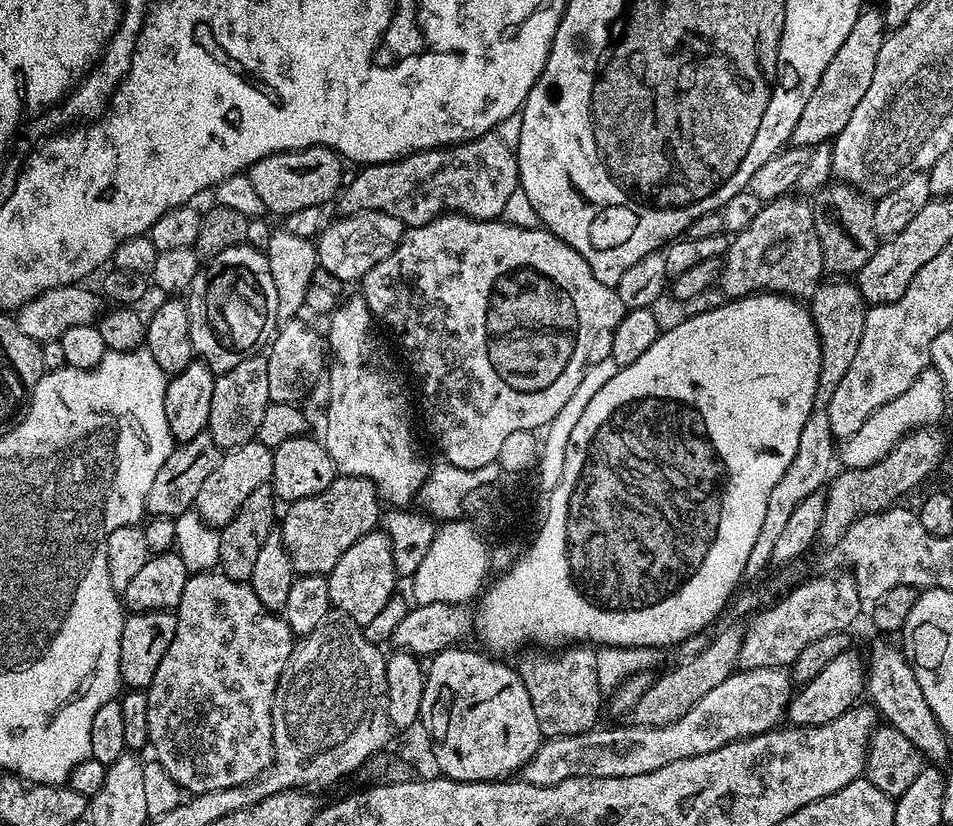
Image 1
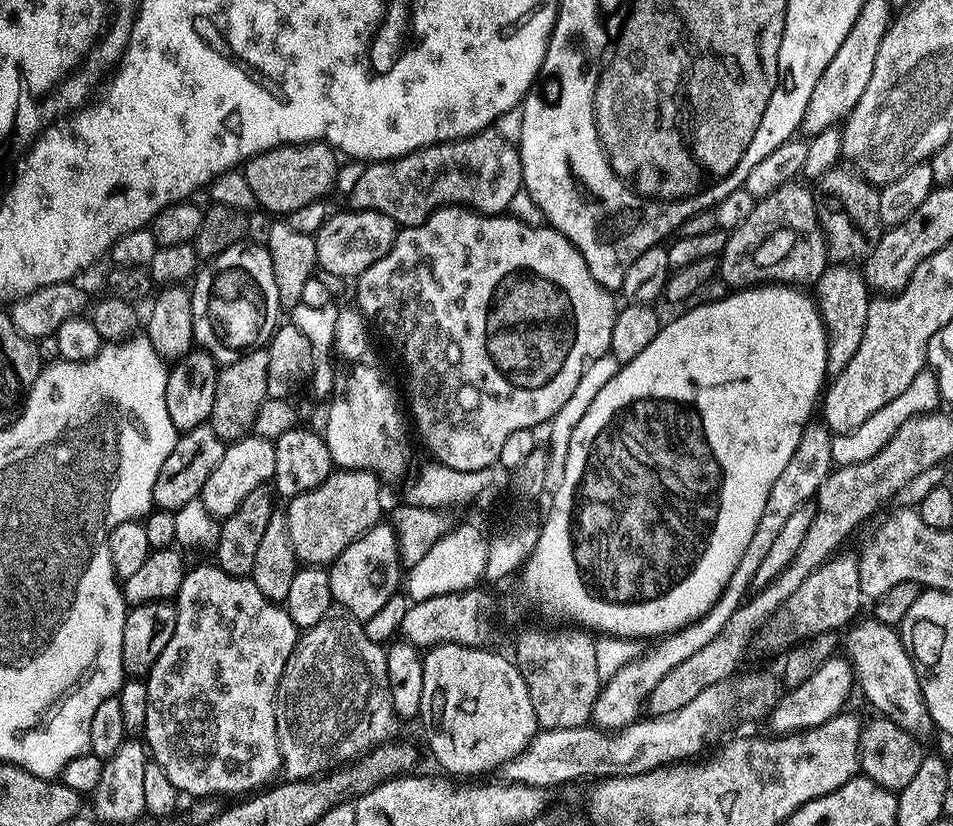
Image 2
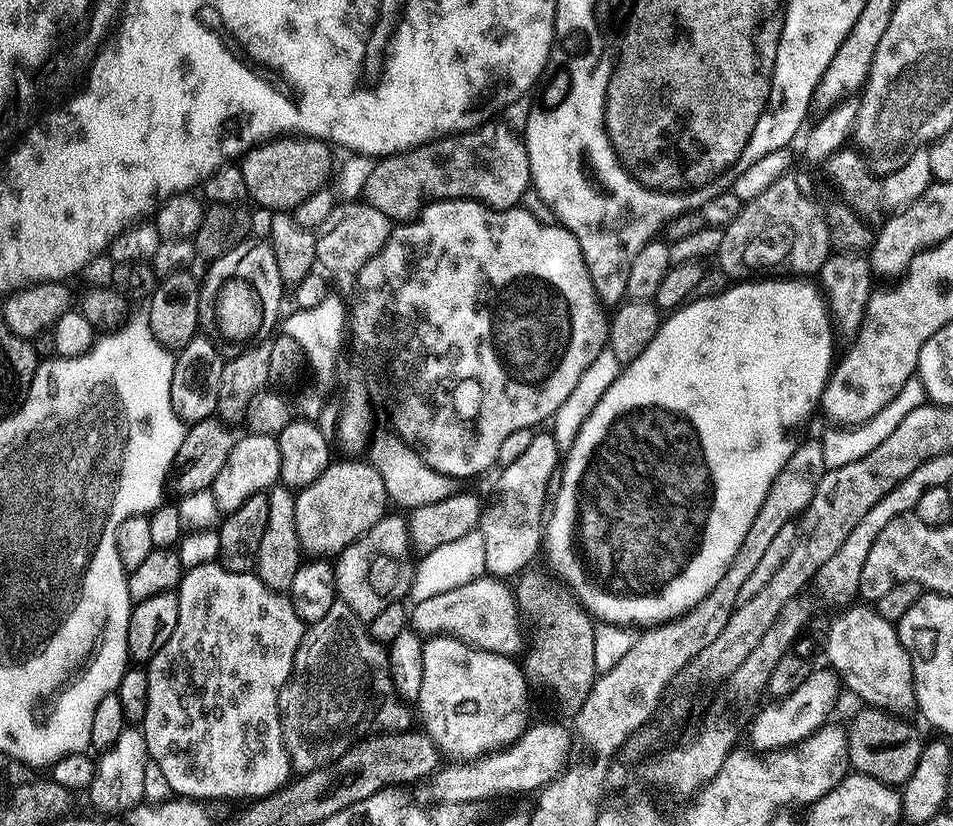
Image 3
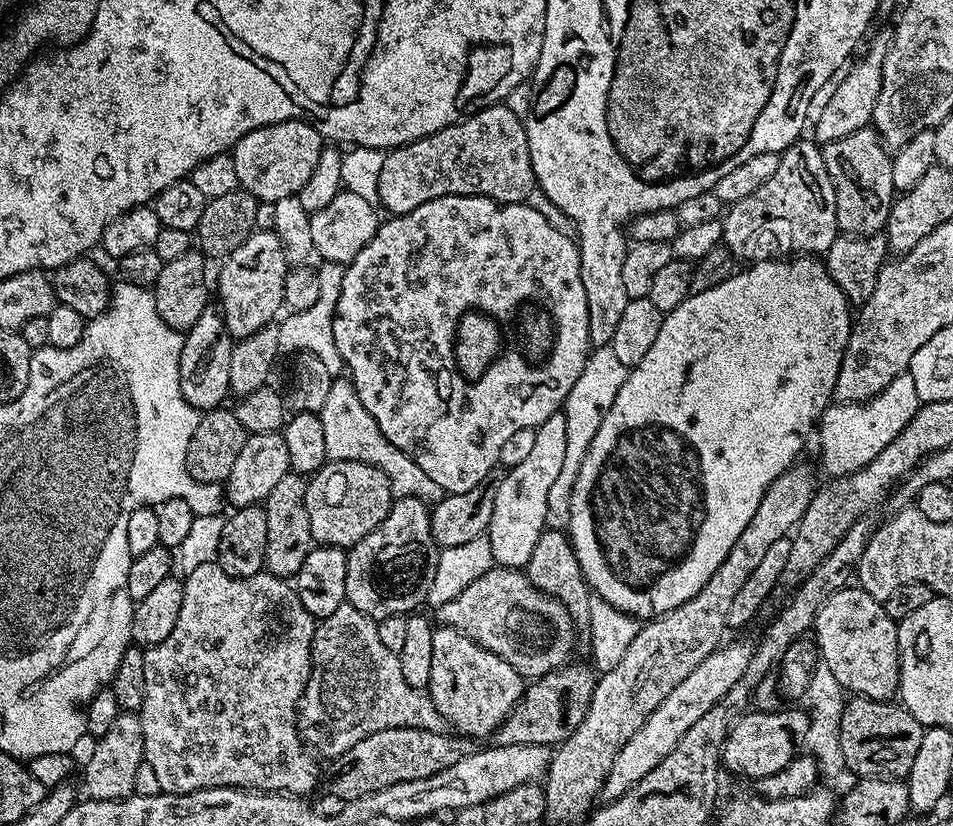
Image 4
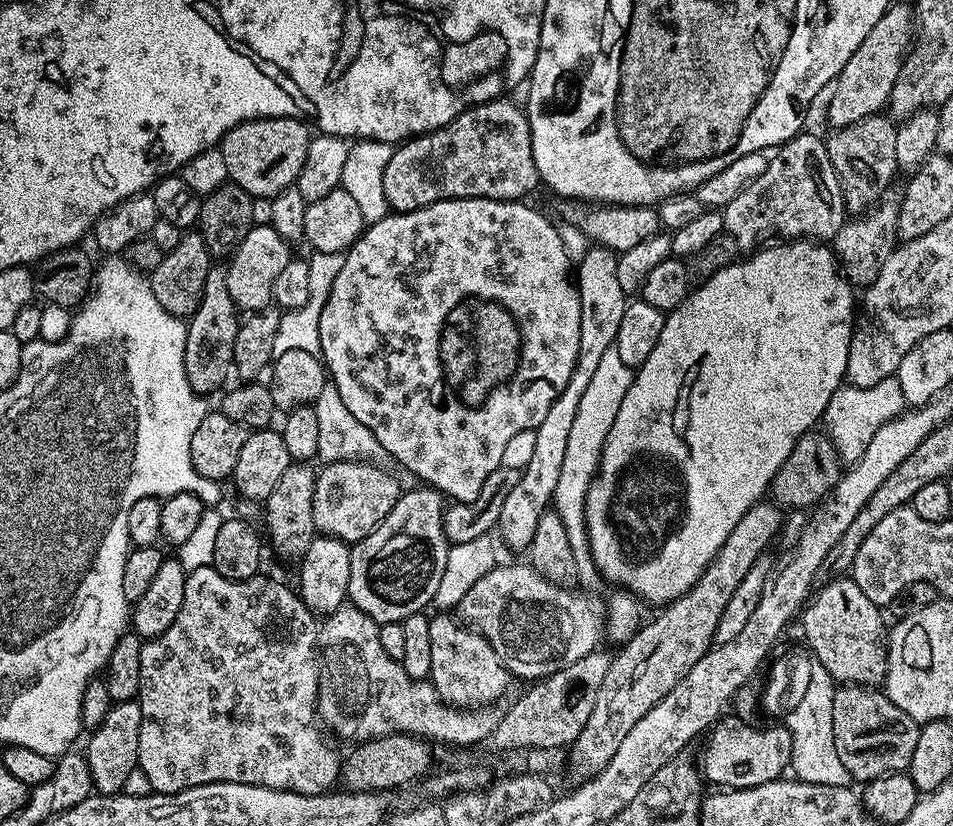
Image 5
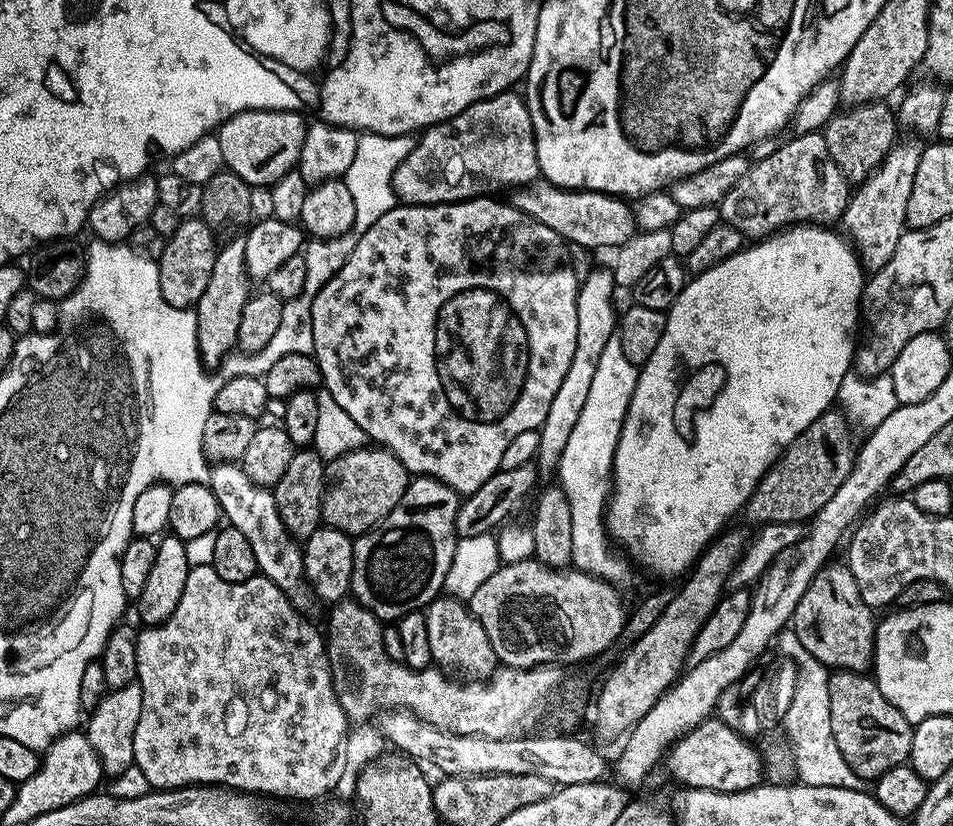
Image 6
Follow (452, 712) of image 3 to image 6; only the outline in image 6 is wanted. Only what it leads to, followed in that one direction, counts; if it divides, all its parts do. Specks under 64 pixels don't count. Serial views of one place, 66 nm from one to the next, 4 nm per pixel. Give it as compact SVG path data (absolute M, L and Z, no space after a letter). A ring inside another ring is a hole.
M441 594L428 605L424 617L430 637L432 658L441 669L453 668L454 671L461 672L456 674L468 680L487 678L496 671L498 661L490 646L490 638L486 638L486 630L482 630L482 622L478 622L478 618L465 601Z

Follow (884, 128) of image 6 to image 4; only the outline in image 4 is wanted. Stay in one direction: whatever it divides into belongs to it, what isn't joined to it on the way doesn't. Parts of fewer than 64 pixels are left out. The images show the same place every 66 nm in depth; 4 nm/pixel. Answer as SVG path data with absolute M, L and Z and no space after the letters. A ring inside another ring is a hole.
M869 126L838 138L838 142L823 145L828 177L834 186L836 227L849 236L874 236L885 231L888 215L894 203L892 156L875 128Z

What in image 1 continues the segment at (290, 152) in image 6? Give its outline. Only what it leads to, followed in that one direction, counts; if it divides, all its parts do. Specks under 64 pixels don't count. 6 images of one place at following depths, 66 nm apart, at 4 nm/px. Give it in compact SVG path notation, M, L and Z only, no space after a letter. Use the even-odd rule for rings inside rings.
M317 146L299 148L296 152L276 152L252 165L246 174L254 190L261 195L265 209L277 218L283 218L298 210L331 205L346 180L343 166L339 152Z

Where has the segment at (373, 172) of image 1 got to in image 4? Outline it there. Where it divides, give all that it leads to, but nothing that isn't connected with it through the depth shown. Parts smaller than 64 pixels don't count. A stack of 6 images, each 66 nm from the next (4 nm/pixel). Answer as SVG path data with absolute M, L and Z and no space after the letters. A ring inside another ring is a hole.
M501 102L473 112L471 116L426 138L391 149L385 155L378 174L378 204L392 216L405 216L410 210L418 210L418 206L443 196L485 196L498 204L522 204L535 187L536 175L532 169L523 119L515 116L507 103Z

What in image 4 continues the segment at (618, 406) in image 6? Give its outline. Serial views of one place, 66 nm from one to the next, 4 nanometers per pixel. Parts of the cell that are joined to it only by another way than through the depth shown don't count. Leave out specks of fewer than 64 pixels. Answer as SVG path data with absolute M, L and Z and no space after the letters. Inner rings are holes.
M612 347L592 348L588 353L588 361L570 394L564 399L562 409L566 418L566 446L571 450L567 458L567 468L558 474L558 479L550 486L550 499L546 502L549 521L567 521L570 510L570 494L574 486L576 469L582 466L582 458L586 458L586 450L590 450L590 442L594 442L594 434L598 434L598 426L602 426L602 418L610 406L614 406L614 398L618 398L618 390L622 390L622 382L626 382L629 369L618 362Z

